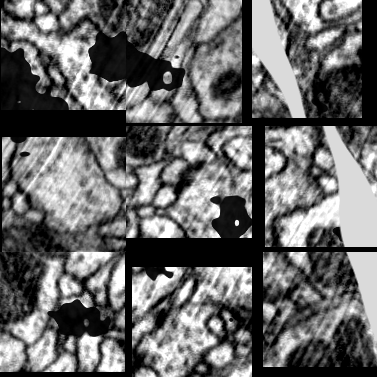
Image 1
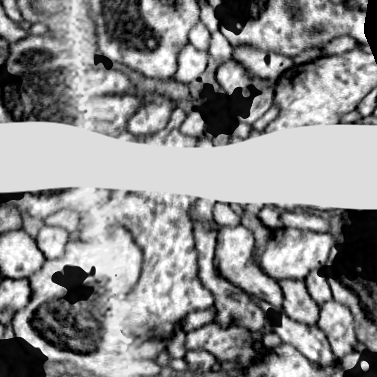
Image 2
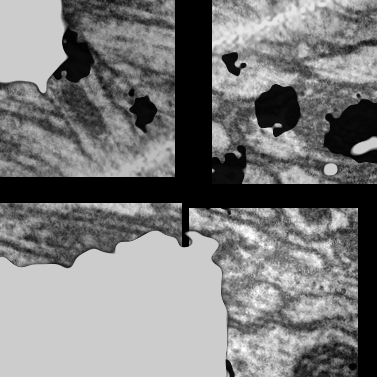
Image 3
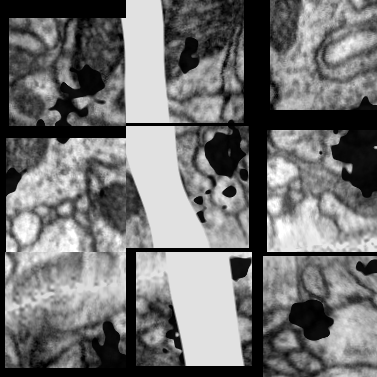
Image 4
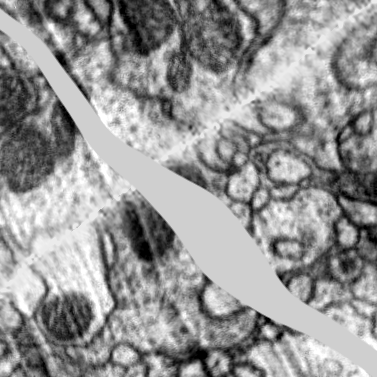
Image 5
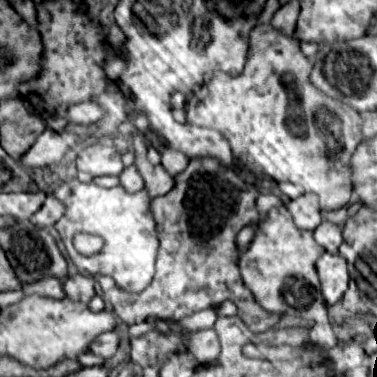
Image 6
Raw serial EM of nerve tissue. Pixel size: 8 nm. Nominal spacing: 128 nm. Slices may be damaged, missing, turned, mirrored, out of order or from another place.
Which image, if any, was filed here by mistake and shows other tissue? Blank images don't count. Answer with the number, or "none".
3

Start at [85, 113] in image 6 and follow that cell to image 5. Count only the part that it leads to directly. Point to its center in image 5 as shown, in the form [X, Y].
[282, 117]

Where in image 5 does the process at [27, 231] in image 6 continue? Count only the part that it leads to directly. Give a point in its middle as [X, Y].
[346, 266]

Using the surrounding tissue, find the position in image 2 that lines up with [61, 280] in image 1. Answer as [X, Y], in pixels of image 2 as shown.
[332, 286]

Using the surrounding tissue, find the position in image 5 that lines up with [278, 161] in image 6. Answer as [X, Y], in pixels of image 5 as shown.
[78, 201]

